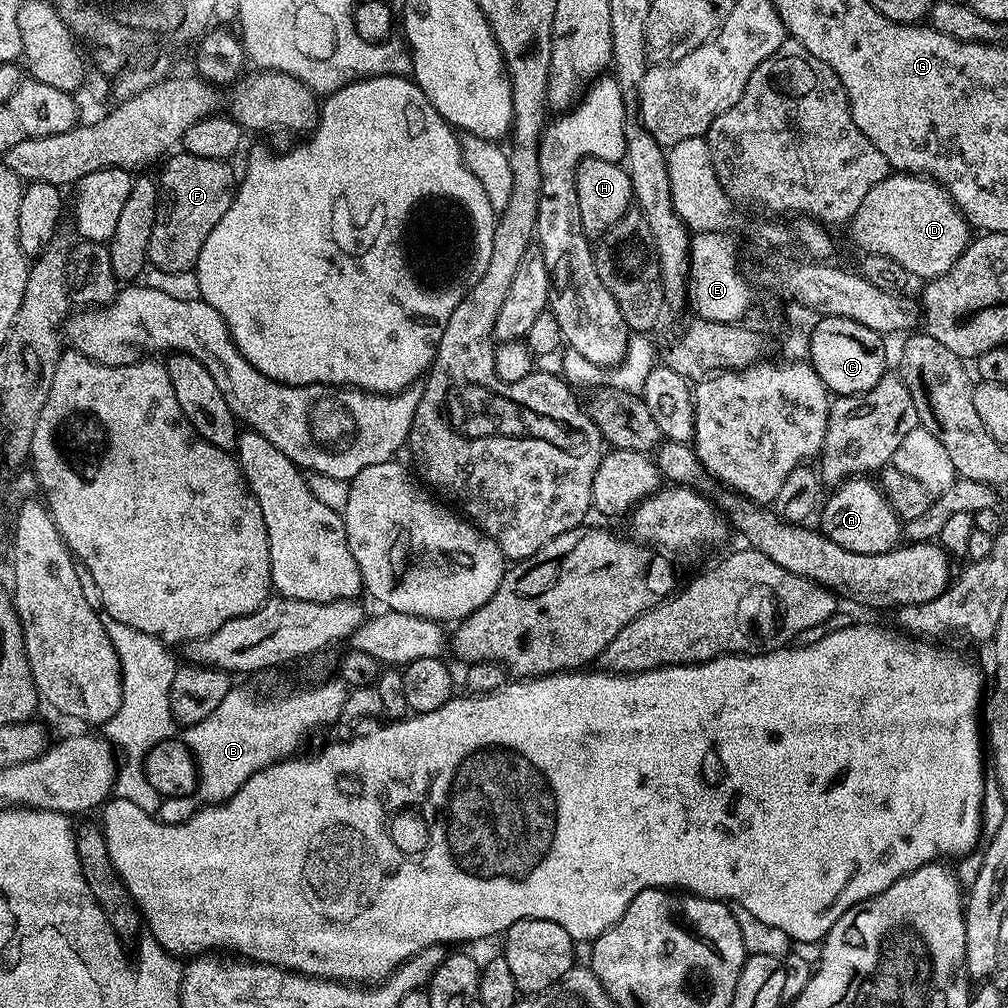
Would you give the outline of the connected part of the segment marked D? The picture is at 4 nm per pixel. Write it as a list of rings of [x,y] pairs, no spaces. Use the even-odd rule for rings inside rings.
[[[889,174],[885,180],[878,182],[870,190],[870,194],[866,194],[866,198],[862,198],[862,206],[858,206],[856,213],[852,215],[850,221],[850,229],[852,228],[852,240],[861,248],[864,254],[882,254],[882,258],[894,258],[894,262],[898,262],[898,266],[902,266],[908,271],[909,277],[916,278],[921,276],[924,282],[939,280],[941,276],[945,276],[950,270],[950,266],[954,266],[954,262],[958,262],[960,255],[968,249],[970,243],[970,225],[960,212],[960,207],[952,201],[952,195],[946,191],[943,186],[936,183],[935,180],[923,174]]]

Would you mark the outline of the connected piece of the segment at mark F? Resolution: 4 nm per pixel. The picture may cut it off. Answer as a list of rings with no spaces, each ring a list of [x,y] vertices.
[[[183,150],[172,155],[163,161],[164,169],[161,170],[160,176],[158,175],[158,207],[154,224],[150,230],[148,264],[153,268],[171,272],[187,272],[195,265],[206,234],[210,234],[210,230],[218,222],[218,218],[222,218],[222,214],[230,208],[230,202],[235,200],[238,176],[237,173],[236,176],[232,173],[231,163],[228,160],[198,158]]]

